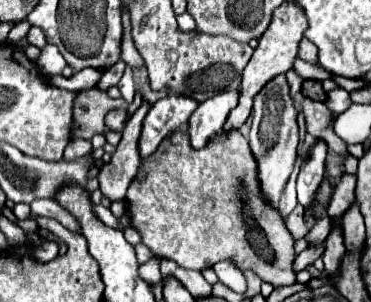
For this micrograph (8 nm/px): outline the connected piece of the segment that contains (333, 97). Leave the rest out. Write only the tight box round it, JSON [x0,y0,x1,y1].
[324,88,350,120]

